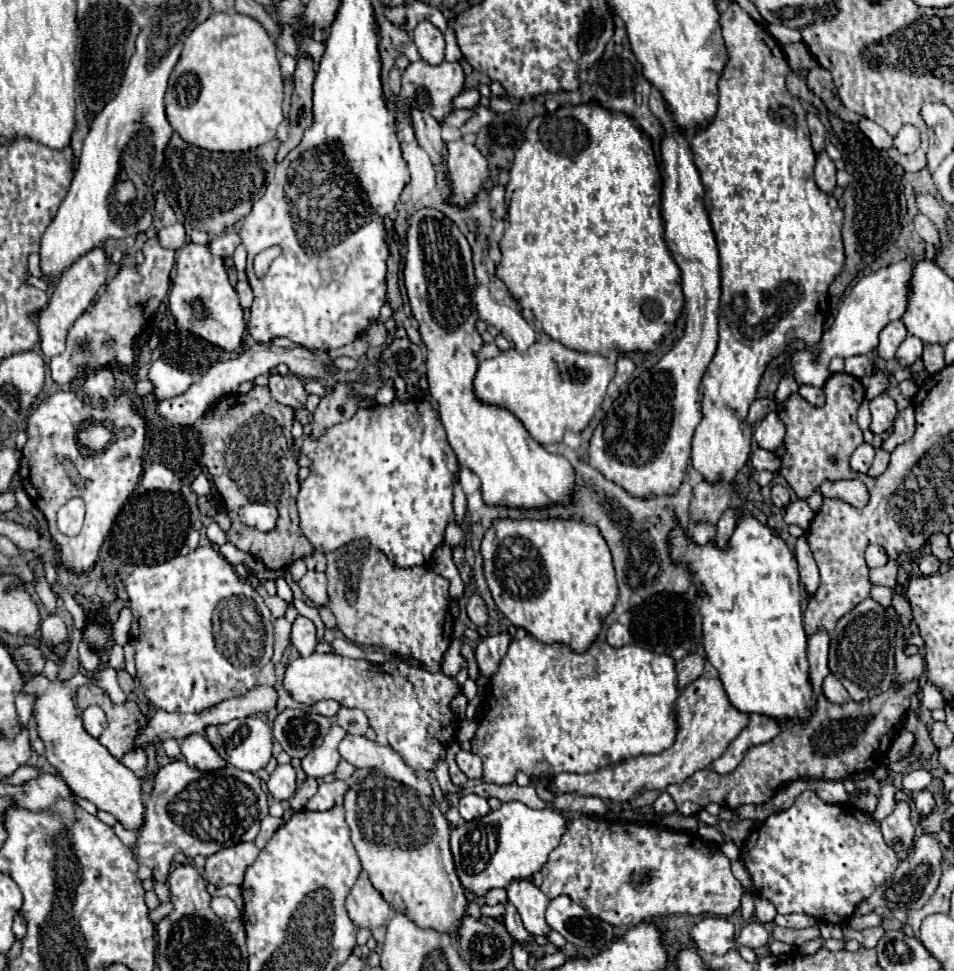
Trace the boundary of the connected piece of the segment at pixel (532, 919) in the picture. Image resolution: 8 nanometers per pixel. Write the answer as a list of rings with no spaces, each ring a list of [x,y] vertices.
[[[514,880],[508,888],[508,900],[518,908],[524,928],[532,936],[548,936],[550,926],[544,920],[544,912],[548,906],[548,898],[544,892],[532,884],[532,880]]]

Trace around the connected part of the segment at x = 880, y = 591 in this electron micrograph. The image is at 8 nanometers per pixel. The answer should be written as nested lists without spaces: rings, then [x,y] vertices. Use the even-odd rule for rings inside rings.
[[[876,586],[876,588],[872,588],[872,590],[870,590],[870,596],[872,596],[878,604],[882,604],[882,606],[886,608],[886,606],[890,606],[892,590],[890,590],[890,588],[882,588],[882,586]]]

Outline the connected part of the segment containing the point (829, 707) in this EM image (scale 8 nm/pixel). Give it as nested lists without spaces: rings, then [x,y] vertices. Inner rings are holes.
[[[910,682],[900,688],[892,684],[888,692],[864,700],[862,704],[850,700],[842,706],[828,702],[826,696],[820,694],[816,710],[806,724],[790,726],[774,740],[752,746],[734,772],[718,776],[706,768],[692,774],[682,784],[668,786],[666,792],[674,798],[674,802],[678,802],[678,812],[682,816],[694,816],[704,808],[704,784],[708,804],[716,802],[724,808],[736,808],[740,804],[764,804],[778,792],[778,788],[782,788],[784,782],[798,778],[844,780],[854,772],[876,770],[882,766],[896,732],[902,728],[904,714],[910,708],[910,696],[916,688],[918,682]],[[712,780],[718,782],[716,788],[712,788]]]

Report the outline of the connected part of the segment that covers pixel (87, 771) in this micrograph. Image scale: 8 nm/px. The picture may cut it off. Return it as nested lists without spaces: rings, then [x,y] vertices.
[[[80,672],[68,682],[48,682],[42,676],[24,678],[24,690],[38,698],[34,714],[38,734],[46,746],[46,758],[66,780],[72,794],[90,800],[98,810],[110,812],[126,830],[140,830],[144,824],[142,780],[84,730],[80,712],[72,700],[74,692],[82,684],[86,684],[86,676],[82,676]]]

